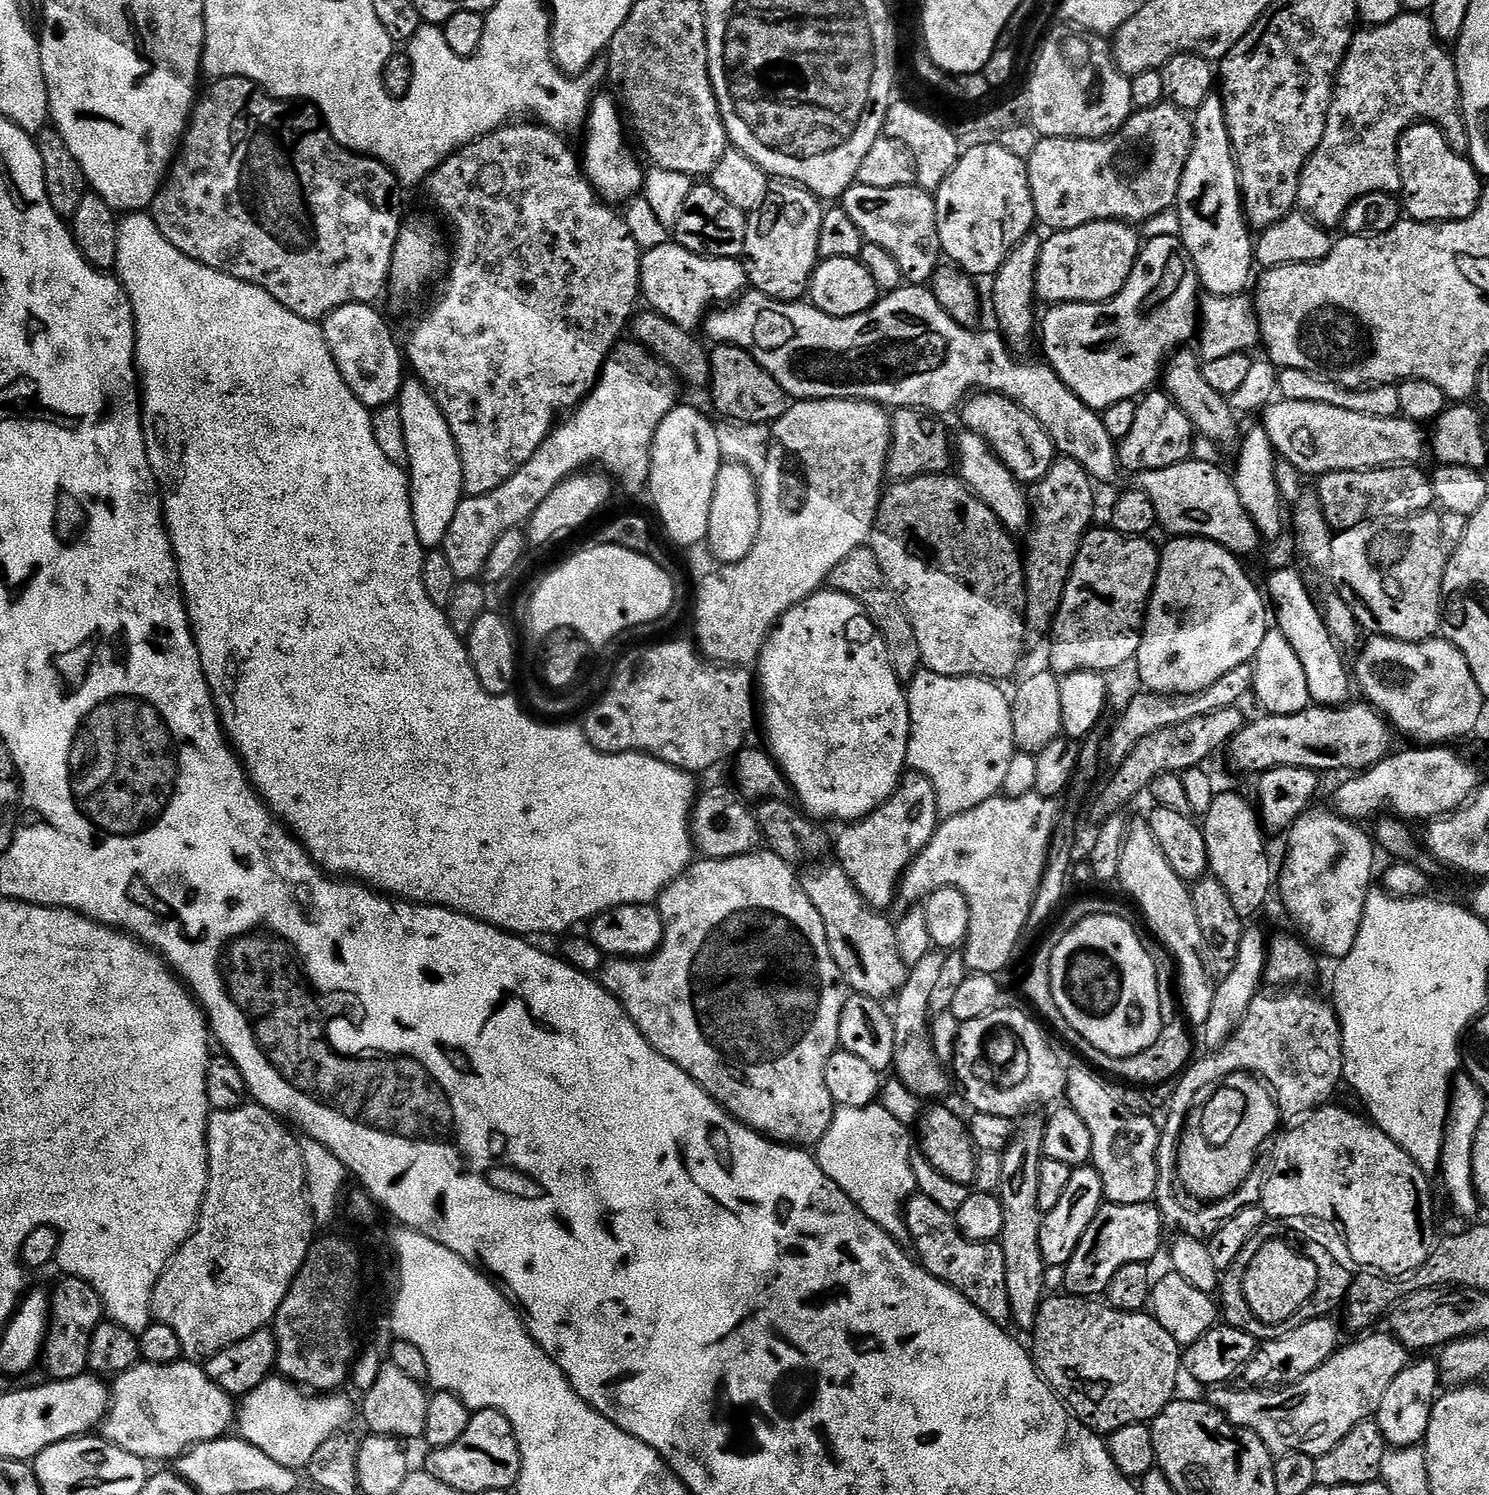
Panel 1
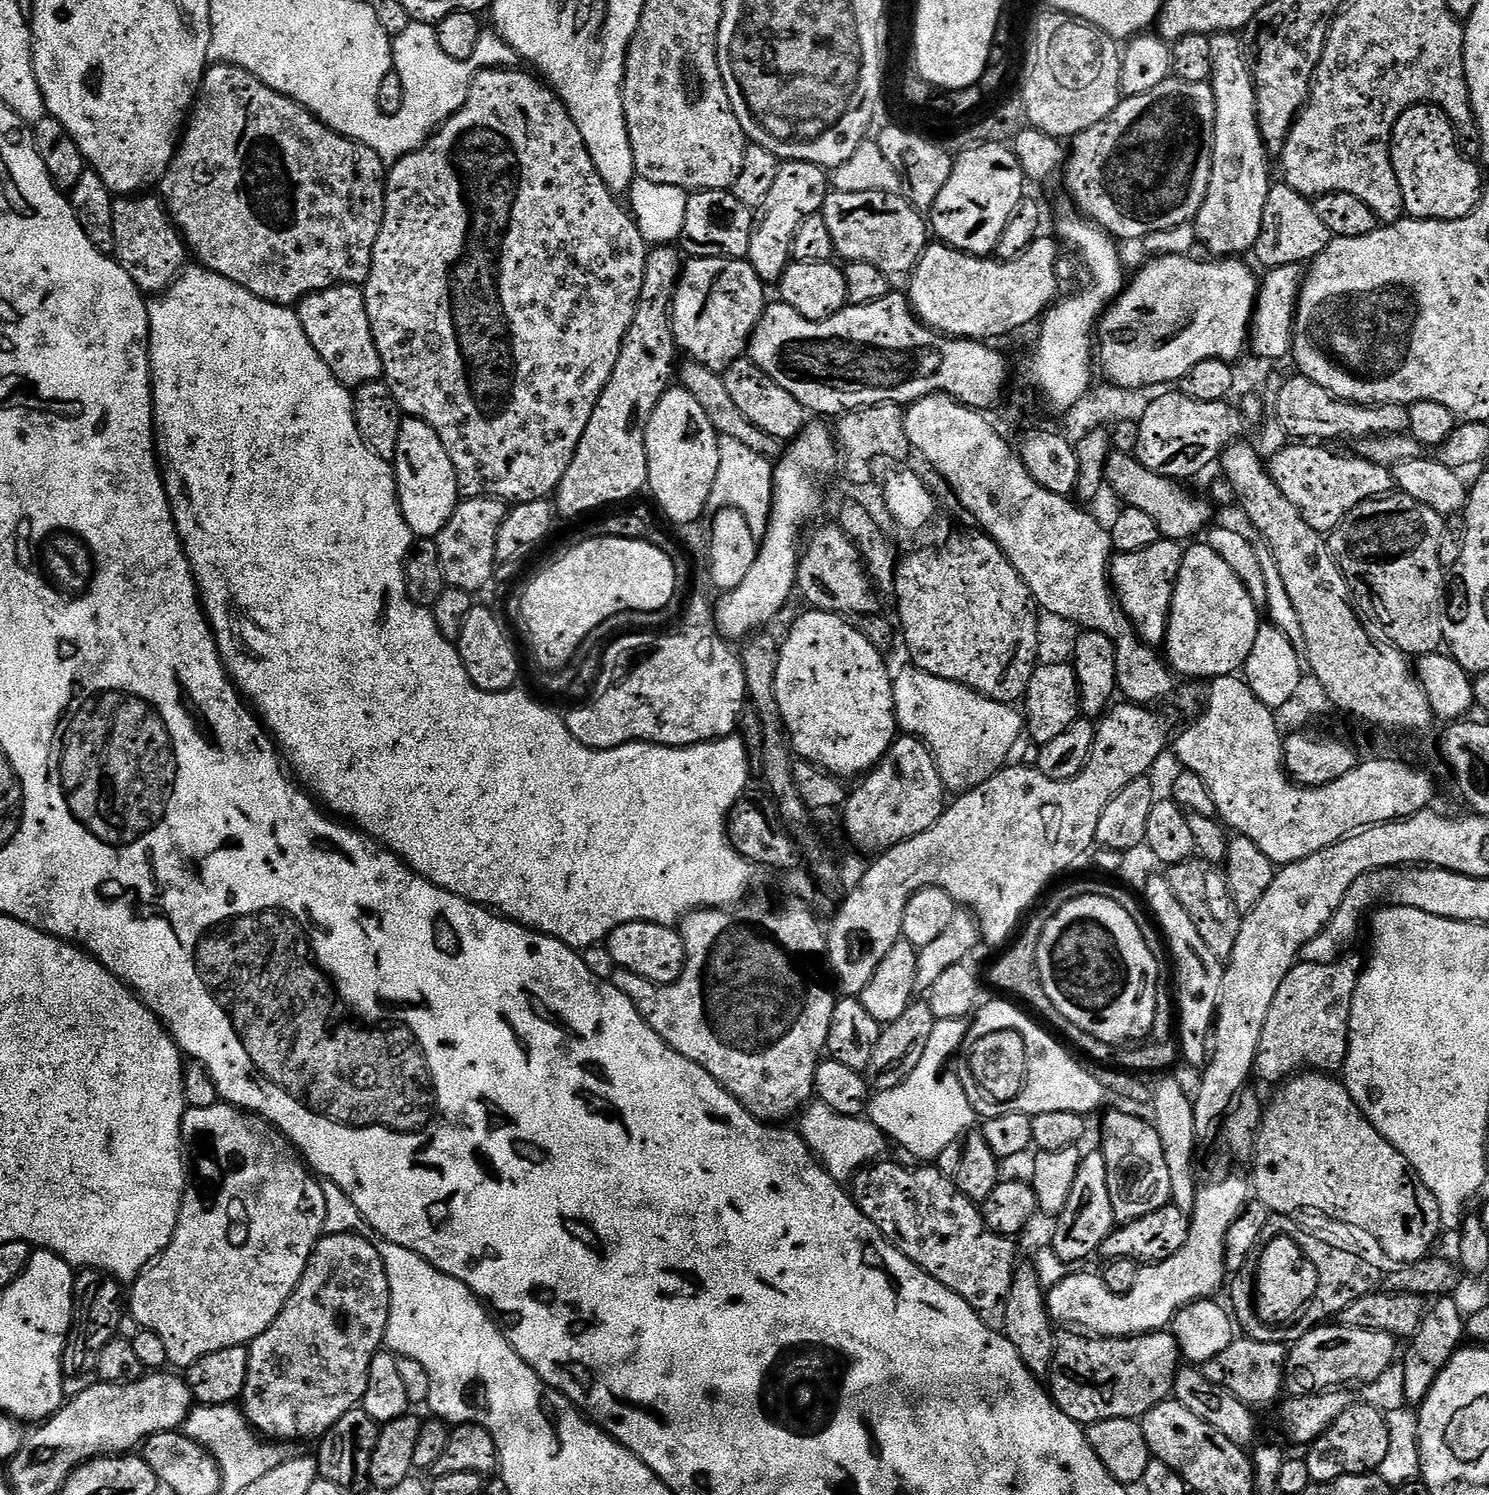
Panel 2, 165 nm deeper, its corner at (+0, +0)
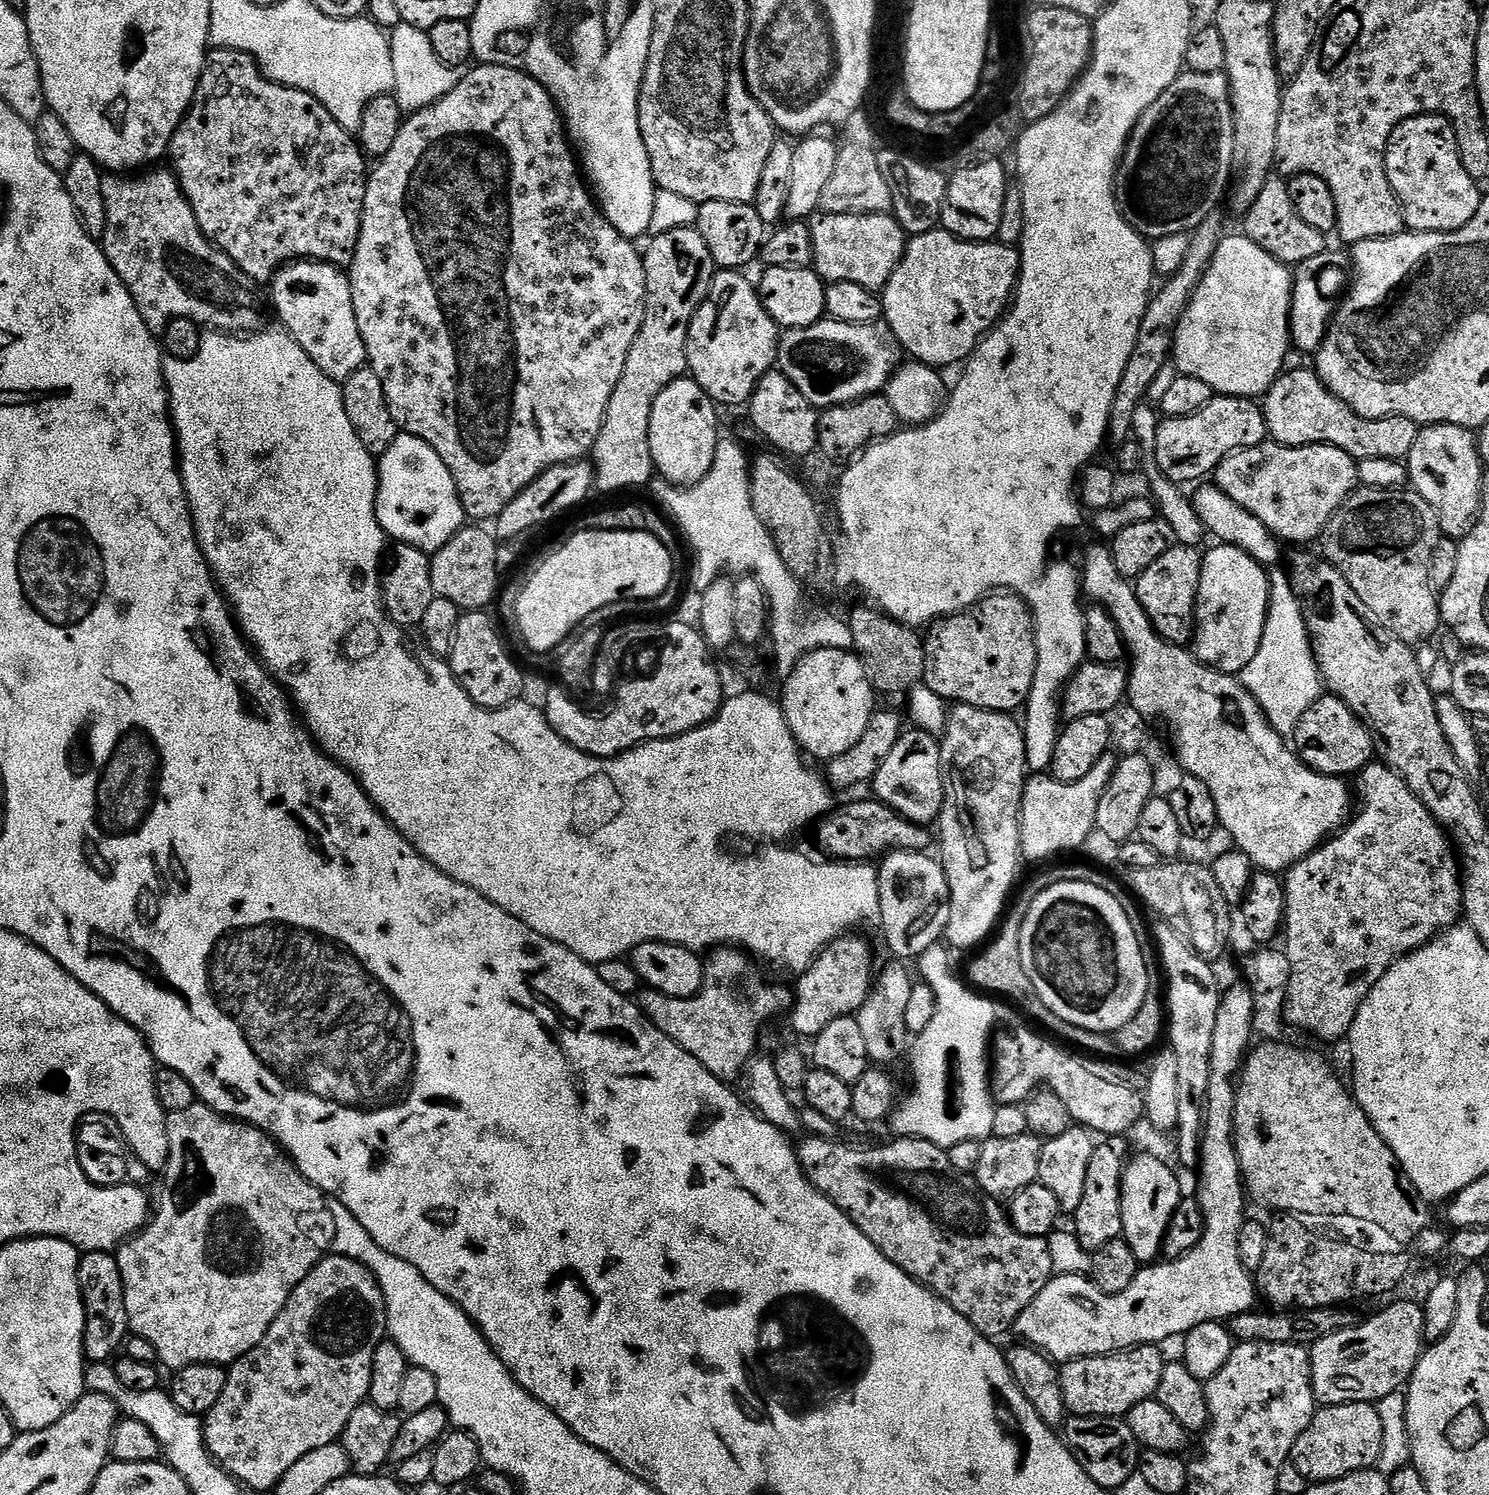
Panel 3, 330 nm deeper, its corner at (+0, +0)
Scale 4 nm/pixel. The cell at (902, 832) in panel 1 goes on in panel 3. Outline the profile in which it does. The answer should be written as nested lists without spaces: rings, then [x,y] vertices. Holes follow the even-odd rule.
[[[913,727],[912,732],[901,731],[894,750],[882,762],[878,774],[870,781],[870,788],[873,788],[875,799],[881,804],[890,806],[898,814],[906,819],[913,820],[916,824],[925,826],[939,821],[940,811],[944,808],[944,775],[942,774],[942,758],[940,757],[940,740],[933,733],[923,732],[920,728]]]

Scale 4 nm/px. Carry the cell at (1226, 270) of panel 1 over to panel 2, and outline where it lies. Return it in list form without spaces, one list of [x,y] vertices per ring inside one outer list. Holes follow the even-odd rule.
[[[1231,32],[1215,33],[1210,42],[1210,54],[1212,55],[1212,79],[1210,83],[1214,90],[1214,158],[1212,159],[1212,169],[1210,170],[1210,190],[1206,190],[1206,202],[1202,202],[1202,210],[1198,210],[1194,221],[1196,239],[1203,247],[1205,244],[1213,252],[1213,257],[1240,258],[1245,255],[1243,252],[1251,253],[1255,249],[1258,242],[1258,234],[1262,230],[1262,213],[1266,210],[1266,198],[1273,185],[1273,181],[1271,179],[1268,180],[1268,159],[1270,159],[1270,153],[1267,146],[1264,145],[1264,139],[1258,126],[1258,118],[1256,117],[1256,87],[1252,81],[1252,72],[1248,68],[1241,37]]]

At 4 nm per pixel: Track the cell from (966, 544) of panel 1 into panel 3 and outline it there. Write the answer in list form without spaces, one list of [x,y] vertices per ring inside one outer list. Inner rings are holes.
[[[1007,590],[993,592],[964,612],[935,621],[923,637],[925,672],[923,687],[934,690],[945,702],[969,704],[982,710],[1015,713],[1023,709],[1036,686],[1036,629],[1032,612],[1021,596]]]

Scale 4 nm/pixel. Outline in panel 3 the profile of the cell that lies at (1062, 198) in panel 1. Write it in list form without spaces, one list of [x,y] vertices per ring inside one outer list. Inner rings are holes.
[[[1183,71],[1173,79],[1172,83],[1165,87],[1164,93],[1138,118],[1136,129],[1132,131],[1132,137],[1124,147],[1124,156],[1120,159],[1120,167],[1116,169],[1116,203],[1120,205],[1120,213],[1126,218],[1129,226],[1136,229],[1141,236],[1149,241],[1161,240],[1170,234],[1191,233],[1197,228],[1210,213],[1217,211],[1220,199],[1225,199],[1230,188],[1230,177],[1234,172],[1232,155],[1236,149],[1236,135],[1234,134],[1234,122],[1232,121],[1232,99],[1228,97],[1228,77],[1223,72],[1218,74],[1198,74],[1197,72]]]

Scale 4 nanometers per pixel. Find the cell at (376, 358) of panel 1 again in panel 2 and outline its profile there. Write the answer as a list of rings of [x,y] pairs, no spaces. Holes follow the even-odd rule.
[[[341,284],[338,288],[313,292],[300,301],[298,311],[306,338],[310,338],[314,350],[322,354],[322,362],[330,366],[338,382],[355,390],[383,377],[382,358],[378,354],[374,334],[370,334],[370,318],[366,318],[364,293],[357,285]]]

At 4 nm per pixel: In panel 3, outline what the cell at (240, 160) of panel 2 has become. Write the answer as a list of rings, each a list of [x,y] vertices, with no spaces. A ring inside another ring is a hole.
[[[216,48],[204,57],[204,69],[192,99],[192,105],[184,120],[176,127],[170,149],[171,171],[180,181],[180,188],[184,197],[190,202],[194,210],[194,218],[198,218],[198,226],[202,234],[216,248],[225,252],[231,260],[250,277],[258,286],[267,285],[276,276],[278,269],[285,262],[323,262],[337,266],[347,266],[352,263],[354,250],[358,246],[358,234],[362,230],[362,214],[364,213],[364,199],[366,186],[370,175],[366,157],[358,143],[357,137],[348,132],[310,94],[297,88],[288,88],[284,84],[276,84],[260,71],[259,64],[244,52],[229,48]]]

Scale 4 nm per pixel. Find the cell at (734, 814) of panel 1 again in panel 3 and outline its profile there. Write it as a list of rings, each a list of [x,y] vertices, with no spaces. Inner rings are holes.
[[[875,798],[856,800],[853,804],[833,807],[827,816],[815,825],[816,840],[824,847],[825,857],[836,862],[872,862],[889,852],[928,852],[933,847],[934,836],[922,824],[908,820],[890,806]]]

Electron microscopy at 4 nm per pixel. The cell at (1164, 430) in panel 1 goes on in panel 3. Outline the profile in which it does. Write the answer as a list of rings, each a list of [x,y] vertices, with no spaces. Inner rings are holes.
[[[1217,395],[1198,414],[1186,418],[1164,418],[1157,426],[1157,464],[1162,474],[1175,484],[1187,486],[1191,480],[1203,481],[1215,473],[1218,465],[1238,448],[1253,448],[1269,439],[1263,407],[1255,399]]]

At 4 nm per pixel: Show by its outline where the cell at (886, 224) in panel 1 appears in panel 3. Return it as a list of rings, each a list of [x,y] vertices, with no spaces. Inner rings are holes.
[[[887,212],[816,214],[811,217],[810,227],[814,242],[814,270],[828,284],[858,282],[858,286],[879,293],[888,285],[898,262],[904,257],[906,234],[895,216]]]

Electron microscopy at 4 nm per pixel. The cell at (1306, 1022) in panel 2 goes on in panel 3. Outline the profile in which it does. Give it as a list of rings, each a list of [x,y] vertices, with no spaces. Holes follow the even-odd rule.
[[[1373,762],[1359,772],[1360,792],[1358,788],[1358,800],[1364,805],[1345,823],[1339,832],[1324,841],[1320,847],[1315,848],[1308,856],[1293,864],[1287,872],[1283,873],[1282,883],[1284,886],[1284,923],[1282,925],[1282,948],[1288,953],[1290,960],[1290,976],[1286,987],[1284,1018],[1294,1029],[1301,1028],[1304,1032],[1313,1032],[1320,1040],[1343,1041],[1348,1035],[1350,1026],[1356,1023],[1356,1015],[1364,1006],[1364,999],[1370,994],[1370,990],[1382,978],[1382,974],[1396,960],[1409,955],[1416,948],[1427,944],[1441,932],[1453,927],[1461,919],[1464,911],[1464,886],[1462,873],[1458,863],[1455,847],[1448,838],[1441,824],[1433,818],[1430,810],[1410,790],[1404,777],[1383,762]]]

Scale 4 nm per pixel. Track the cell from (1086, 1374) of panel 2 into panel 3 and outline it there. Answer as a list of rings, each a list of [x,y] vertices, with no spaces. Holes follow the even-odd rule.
[[[1141,1344],[1123,1352],[1110,1352],[1106,1356],[1080,1356],[1069,1360],[1060,1368],[1062,1394],[1067,1411],[1074,1416],[1127,1417],[1138,1402],[1155,1397],[1166,1357],[1154,1344]]]

